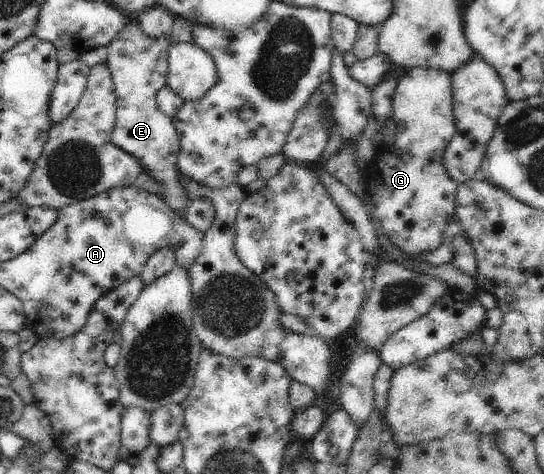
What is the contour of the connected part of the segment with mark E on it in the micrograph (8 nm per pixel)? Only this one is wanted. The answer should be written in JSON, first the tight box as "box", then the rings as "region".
{"box":[107,20,191,218],"region":[[[137,20],[128,21],[107,46],[107,67],[112,73],[117,96],[115,127],[111,142],[133,156],[140,168],[163,190],[161,199],[176,216],[184,218],[191,200],[181,182],[178,159],[180,141],[174,121],[158,106],[158,93],[167,85],[167,58],[165,42],[143,35]]]}

